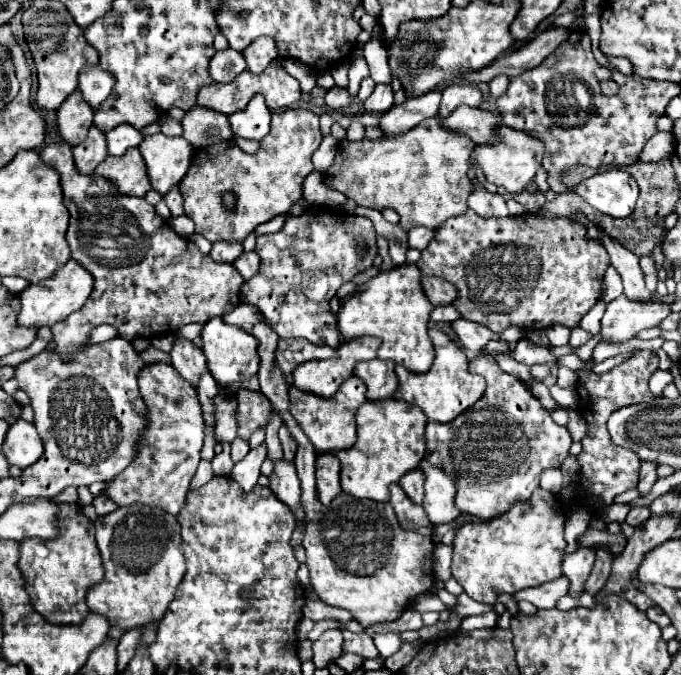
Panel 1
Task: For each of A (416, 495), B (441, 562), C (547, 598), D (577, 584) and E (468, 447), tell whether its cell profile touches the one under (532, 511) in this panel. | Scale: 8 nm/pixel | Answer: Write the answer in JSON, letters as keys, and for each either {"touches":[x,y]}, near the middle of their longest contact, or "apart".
{"A":"apart","B":{"touches":[451,561]},"C":{"touches":[538,585]},"D":{"touches":[561,563]},"E":{"touches":[513,505]}}

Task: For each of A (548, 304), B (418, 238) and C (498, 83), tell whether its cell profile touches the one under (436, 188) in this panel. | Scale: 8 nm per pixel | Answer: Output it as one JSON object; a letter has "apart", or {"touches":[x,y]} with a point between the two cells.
{"A":{"touches":[449,218]},"B":{"touches":[421,225]},"C":"apart"}

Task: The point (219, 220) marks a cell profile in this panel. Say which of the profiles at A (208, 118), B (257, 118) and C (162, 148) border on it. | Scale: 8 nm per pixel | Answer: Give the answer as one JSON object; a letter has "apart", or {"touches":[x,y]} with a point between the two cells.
{"A":{"touches":[213,143]},"B":{"touches":[269,127]},"C":{"touches":[188,167]}}

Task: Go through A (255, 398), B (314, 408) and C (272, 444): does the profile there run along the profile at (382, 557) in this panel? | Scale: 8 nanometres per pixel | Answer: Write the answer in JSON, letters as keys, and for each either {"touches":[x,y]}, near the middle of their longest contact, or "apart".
{"A":{"touches":[267,398]},"B":{"touches":[298,422]},"C":{"touches":[278,415]}}

